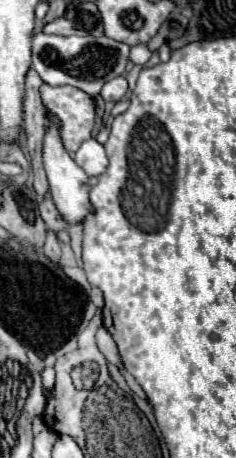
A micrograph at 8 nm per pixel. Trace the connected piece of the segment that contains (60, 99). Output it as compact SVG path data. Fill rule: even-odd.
M41 86L43 106L61 120L65 148L75 154L79 146L91 138L95 124L95 102L75 86Z

